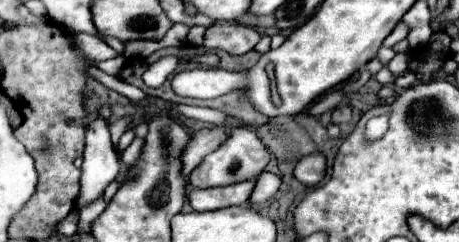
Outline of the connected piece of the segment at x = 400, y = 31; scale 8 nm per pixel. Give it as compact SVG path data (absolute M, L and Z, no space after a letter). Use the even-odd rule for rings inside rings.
M399 22L395 28L393 28L393 32L385 38L385 42L383 42L383 46L393 46L395 42L399 42L399 40L403 40L407 34L409 34L409 26L405 24L405 22Z

